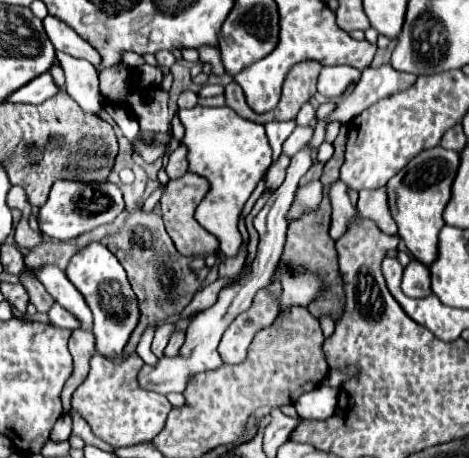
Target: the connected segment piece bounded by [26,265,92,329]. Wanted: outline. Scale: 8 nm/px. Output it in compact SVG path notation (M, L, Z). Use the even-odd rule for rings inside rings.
M44 265L40 269L26 269L26 271L30 271L46 287L46 291L56 299L58 305L62 305L82 323L82 329L92 329L92 311L82 299L82 293L76 291L76 287L68 281L62 269L58 269L56 265Z

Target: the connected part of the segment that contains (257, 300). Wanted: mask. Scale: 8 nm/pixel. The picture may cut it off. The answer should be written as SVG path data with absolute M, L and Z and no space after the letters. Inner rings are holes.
M274 283L268 289L260 289L254 297L254 303L248 311L240 313L232 325L226 329L222 341L220 341L220 357L228 365L242 363L246 359L246 351L250 347L250 341L254 335L272 325L276 319L276 293L280 291L280 285Z

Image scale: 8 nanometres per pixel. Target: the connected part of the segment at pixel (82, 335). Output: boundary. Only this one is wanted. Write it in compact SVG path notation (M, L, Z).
M74 331L72 337L70 337L70 343L68 343L68 349L72 353L72 359L74 359L74 371L70 375L70 379L66 381L64 389L62 389L62 405L64 405L64 413L68 413L70 409L70 399L72 399L72 393L76 391L76 387L86 379L90 367L88 367L88 361L90 357L96 353L96 343L94 343L94 333L92 331Z

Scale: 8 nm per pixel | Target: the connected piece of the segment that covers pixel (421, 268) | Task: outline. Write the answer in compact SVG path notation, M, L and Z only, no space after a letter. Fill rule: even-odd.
M410 261L410 265L403 271L401 289L404 294L411 298L422 298L432 293L430 272L426 265L420 261Z

